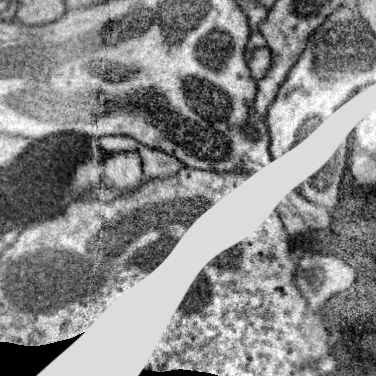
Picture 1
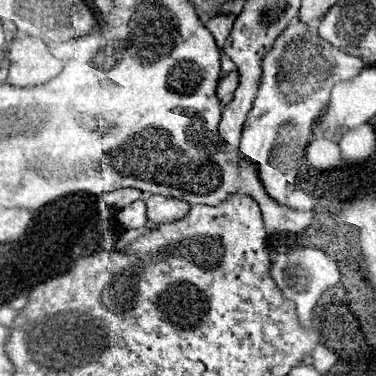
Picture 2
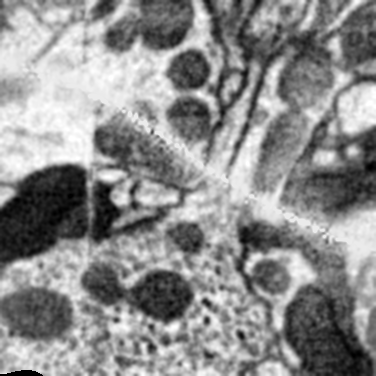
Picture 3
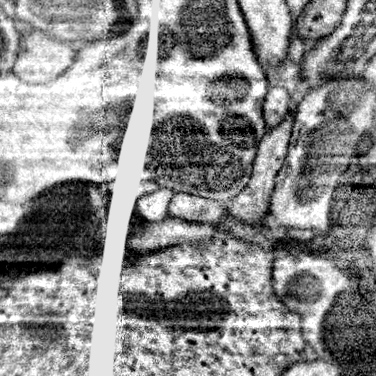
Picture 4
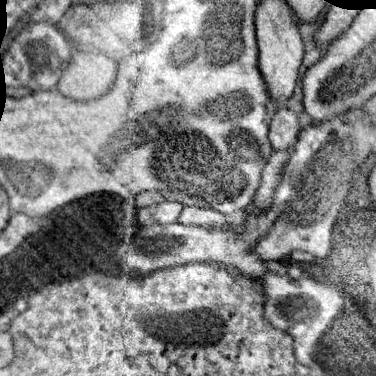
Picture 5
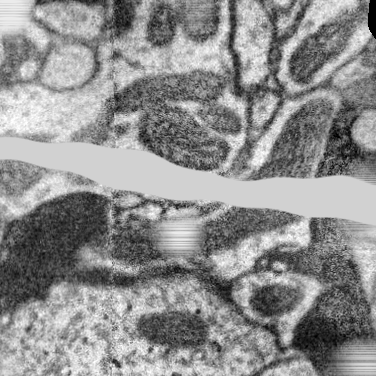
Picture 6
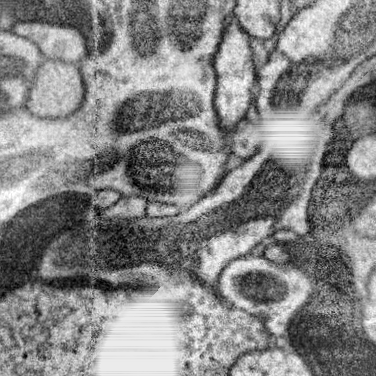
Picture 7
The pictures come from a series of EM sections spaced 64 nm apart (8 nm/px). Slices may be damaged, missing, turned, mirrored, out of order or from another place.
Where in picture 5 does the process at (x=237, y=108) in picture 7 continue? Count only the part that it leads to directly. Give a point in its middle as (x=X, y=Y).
(x=281, y=47)

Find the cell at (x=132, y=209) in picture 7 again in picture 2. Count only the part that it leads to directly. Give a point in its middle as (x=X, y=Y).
(x=134, y=216)

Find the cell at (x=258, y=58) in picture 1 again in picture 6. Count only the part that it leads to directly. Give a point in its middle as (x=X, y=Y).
(x=265, y=104)

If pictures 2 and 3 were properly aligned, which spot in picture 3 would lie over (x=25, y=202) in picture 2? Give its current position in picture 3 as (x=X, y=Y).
(x=13, y=172)

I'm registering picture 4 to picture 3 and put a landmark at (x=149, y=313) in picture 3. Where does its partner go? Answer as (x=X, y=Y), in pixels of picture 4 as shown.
(x=186, y=325)

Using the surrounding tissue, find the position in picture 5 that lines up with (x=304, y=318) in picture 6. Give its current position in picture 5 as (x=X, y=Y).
(x=315, y=335)

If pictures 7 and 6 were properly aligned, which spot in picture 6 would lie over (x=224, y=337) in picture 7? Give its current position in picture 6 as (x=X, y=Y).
(x=229, y=357)

